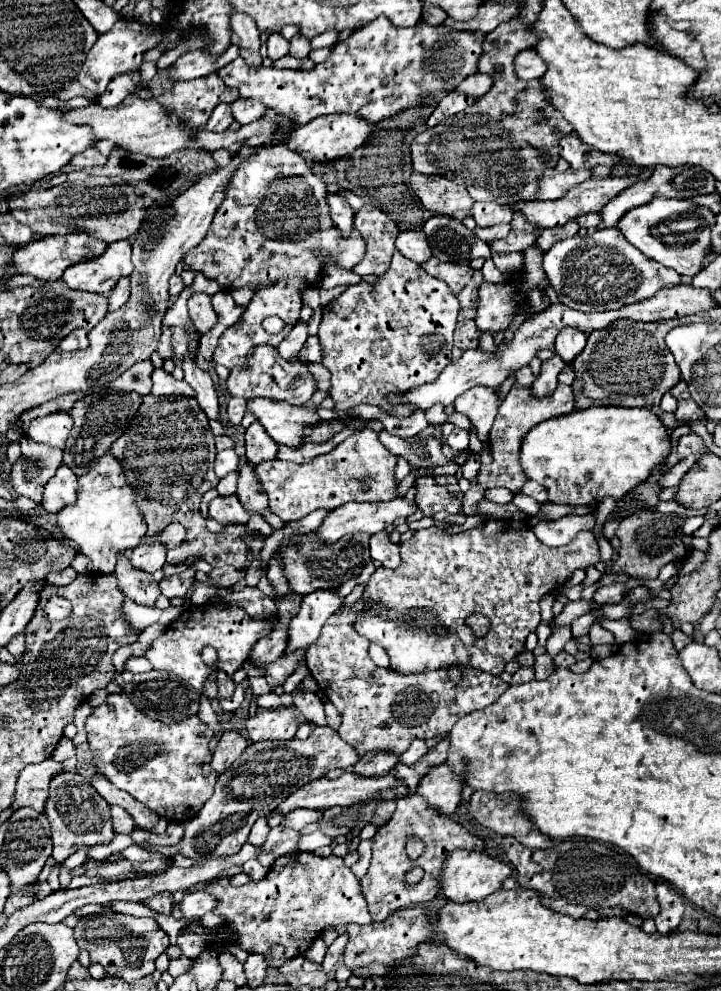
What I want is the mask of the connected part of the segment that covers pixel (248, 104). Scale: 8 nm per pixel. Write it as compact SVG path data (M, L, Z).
M238 99L232 103L232 113L234 113L234 119L240 123L240 125L248 125L256 119L260 119L264 113L266 113L266 105L260 103L260 101L254 101L254 99Z

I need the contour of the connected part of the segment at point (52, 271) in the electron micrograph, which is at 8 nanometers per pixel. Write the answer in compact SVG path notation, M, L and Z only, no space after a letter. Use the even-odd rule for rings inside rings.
M68 233L68 235L48 235L42 241L36 243L28 243L26 247L20 247L14 253L14 269L22 275L34 275L38 279L44 281L58 281L62 279L62 273L80 261L90 261L94 257L104 255L108 243L106 241L98 241L96 237L88 235L88 233Z

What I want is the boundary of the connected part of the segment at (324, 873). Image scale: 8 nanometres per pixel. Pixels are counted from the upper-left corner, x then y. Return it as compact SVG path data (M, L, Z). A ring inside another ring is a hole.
M302 851L288 853L274 861L262 881L250 881L242 887L232 887L228 879L220 879L208 885L204 891L210 891L220 899L214 913L226 915L226 925L220 929L224 931L224 937L230 939L230 935L236 935L248 953L262 953L266 961L276 967L308 951L314 939L326 927L372 923L358 879L344 865L344 861L334 855L318 857L314 853ZM272 945L284 947L284 955L280 959L270 957Z

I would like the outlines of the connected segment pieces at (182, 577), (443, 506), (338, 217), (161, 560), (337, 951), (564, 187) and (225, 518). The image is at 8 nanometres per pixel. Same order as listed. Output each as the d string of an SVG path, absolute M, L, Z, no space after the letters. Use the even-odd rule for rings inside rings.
M186 569L182 573L164 577L160 581L160 589L166 589L166 591L162 591L162 595L166 595L168 599L172 599L172 597L184 597L188 593L190 585L194 583L194 577L196 577L194 569Z
M420 477L418 479L416 505L428 517L432 517L440 511L446 511L450 515L456 515L462 511L462 503L456 499L456 495L452 495L444 487L436 485L434 477Z
M330 195L328 205L330 205L330 219L332 219L334 227L340 231L342 237L350 237L350 233L354 229L354 211L352 211L352 207L340 195Z
M148 537L148 539L142 539L140 545L130 553L130 561L134 563L134 567L146 573L156 573L158 569L164 567L166 553L168 549L158 537Z
M344 933L344 935L340 935L340 937L338 937L330 947L328 947L326 957L324 957L324 963L322 963L322 969L324 969L326 973L330 973L330 971L336 969L338 961L342 959L342 953L344 953L346 943L348 943L348 935Z
M548 169L544 177L540 177L538 197L540 199L560 199L562 195L568 193L568 189L580 185L588 177L592 177L592 169L568 169L564 173L556 169Z
M228 495L228 497L216 497L210 501L210 517L220 521L220 523L232 523L232 521L240 521L246 523L250 519L250 515L246 513L246 509L242 507L242 503L238 501L236 495Z

